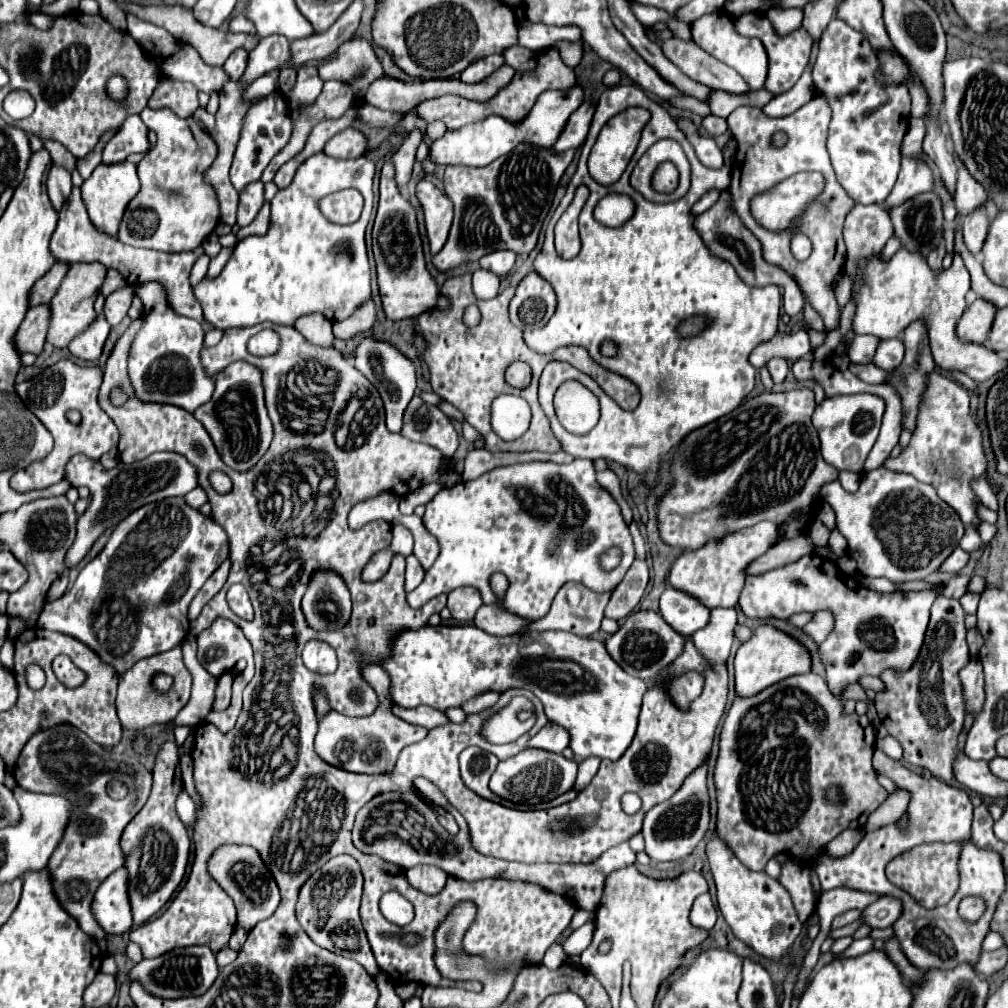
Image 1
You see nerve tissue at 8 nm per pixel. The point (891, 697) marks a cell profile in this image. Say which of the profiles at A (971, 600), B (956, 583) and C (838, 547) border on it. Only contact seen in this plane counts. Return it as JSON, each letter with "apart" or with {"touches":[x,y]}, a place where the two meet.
{"A":{"touches":[962,606]},"B":{"touches":[950,597]},"C":"apart"}

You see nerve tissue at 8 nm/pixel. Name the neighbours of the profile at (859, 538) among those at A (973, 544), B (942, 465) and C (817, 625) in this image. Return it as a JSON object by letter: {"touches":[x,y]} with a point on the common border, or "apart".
{"A":{"touches":[962,536]},"B":{"touches":[932,487]},"C":"apart"}

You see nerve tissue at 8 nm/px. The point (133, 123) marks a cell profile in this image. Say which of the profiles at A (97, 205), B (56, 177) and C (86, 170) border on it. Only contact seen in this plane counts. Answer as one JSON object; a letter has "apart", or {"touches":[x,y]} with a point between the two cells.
{"A":{"touches":[114,163]},"B":"apart","C":{"touches":[104,146]}}

